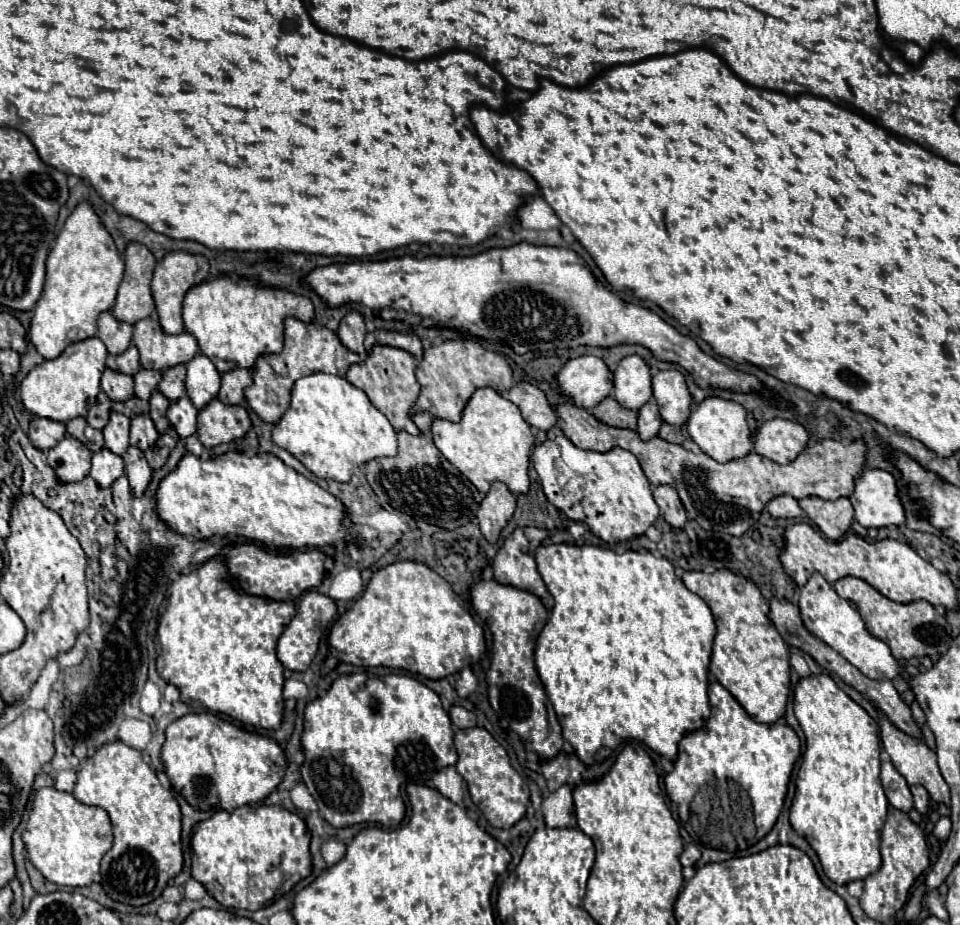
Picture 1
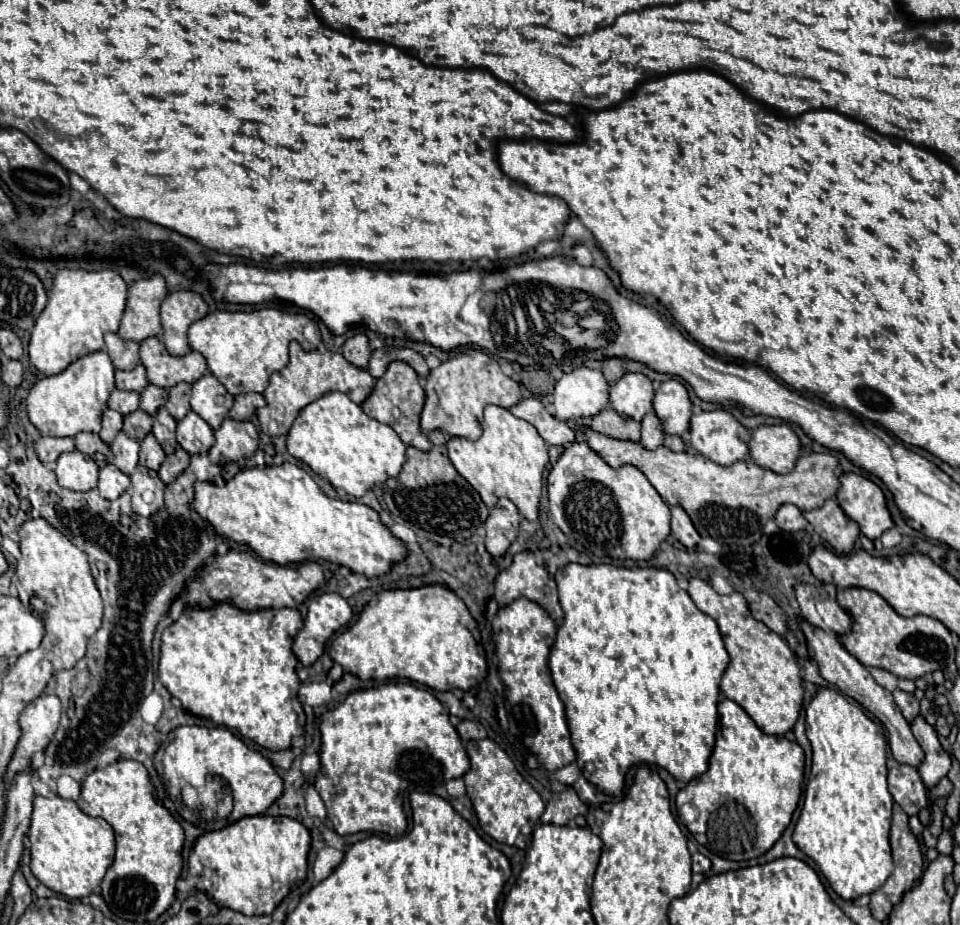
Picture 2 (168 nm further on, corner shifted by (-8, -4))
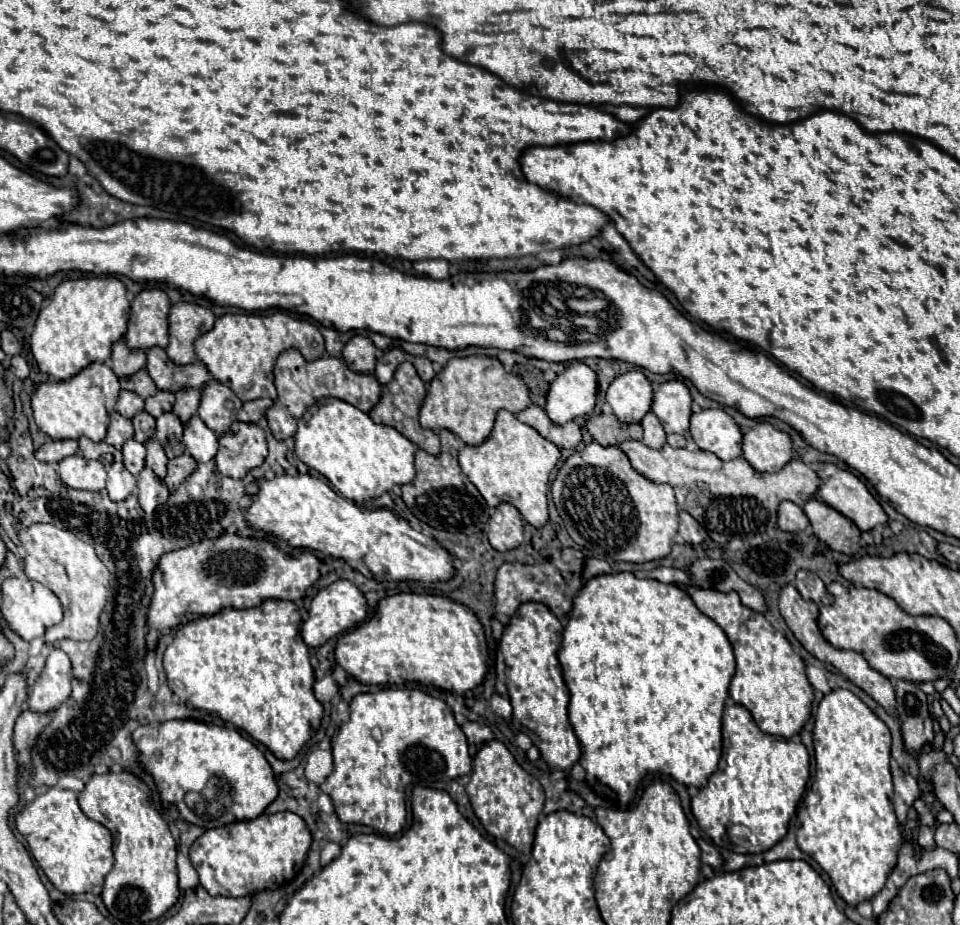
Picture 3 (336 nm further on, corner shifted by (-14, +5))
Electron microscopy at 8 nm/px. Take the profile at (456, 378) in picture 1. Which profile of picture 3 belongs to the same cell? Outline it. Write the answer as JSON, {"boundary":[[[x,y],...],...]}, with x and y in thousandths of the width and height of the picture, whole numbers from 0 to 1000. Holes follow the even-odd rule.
{"boundary":[[[472,386],[453,410],[455,412],[447,414],[447,423],[436,446],[436,457],[439,462],[451,466],[468,464],[484,481],[501,481],[511,470],[520,442],[541,446],[553,438],[551,421],[545,416],[545,410],[528,403],[514,386]]]}

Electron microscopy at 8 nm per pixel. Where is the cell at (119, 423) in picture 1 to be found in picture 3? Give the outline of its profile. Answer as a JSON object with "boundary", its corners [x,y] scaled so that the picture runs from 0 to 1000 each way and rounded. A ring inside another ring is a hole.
{"boundary":[[[141,475],[132,477],[128,481],[128,503],[132,505],[134,511],[145,514],[147,507],[151,505],[151,481],[143,479]]]}

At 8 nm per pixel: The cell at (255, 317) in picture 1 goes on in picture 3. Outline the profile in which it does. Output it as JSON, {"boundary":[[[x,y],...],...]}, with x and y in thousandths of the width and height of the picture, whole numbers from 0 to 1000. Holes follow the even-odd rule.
{"boundary":[[[301,338],[284,341],[232,341],[224,347],[224,354],[203,369],[205,388],[216,397],[220,408],[236,416],[255,436],[264,431],[286,431],[284,397],[289,386],[299,379],[309,377],[318,390],[328,390],[339,384],[336,362],[320,347],[309,347]]]}

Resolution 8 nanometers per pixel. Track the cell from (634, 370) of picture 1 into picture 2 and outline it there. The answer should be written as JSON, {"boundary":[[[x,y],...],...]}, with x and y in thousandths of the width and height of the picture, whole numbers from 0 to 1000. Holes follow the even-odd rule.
{"boundary":[[[653,402],[636,417],[634,432],[647,450],[668,456],[670,450],[680,443],[678,411],[670,402]]]}

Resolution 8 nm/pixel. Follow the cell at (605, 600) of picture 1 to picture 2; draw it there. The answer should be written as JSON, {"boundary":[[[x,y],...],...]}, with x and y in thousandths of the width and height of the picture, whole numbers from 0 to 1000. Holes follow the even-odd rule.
{"boundary":[[[595,608],[586,614],[580,616],[578,621],[578,629],[582,636],[582,651],[586,657],[586,675],[580,681],[580,690],[572,709],[572,724],[578,737],[578,744],[582,748],[582,755],[589,763],[589,774],[591,774],[591,785],[595,791],[595,804],[599,809],[601,815],[601,826],[607,832],[609,841],[620,848],[626,856],[636,858],[636,861],[647,861],[649,854],[649,845],[651,845],[651,837],[657,828],[664,826],[682,826],[693,830],[697,837],[701,837],[705,843],[718,845],[720,841],[724,841],[726,837],[734,835],[739,815],[743,811],[743,802],[745,802],[745,791],[747,791],[747,759],[751,755],[749,750],[749,735],[759,718],[759,709],[753,696],[753,688],[749,683],[747,672],[730,662],[720,644],[716,642],[716,638],[711,638],[707,642],[707,631],[703,627],[703,623],[693,616],[693,614],[649,614],[649,612],[639,612],[639,610],[601,610]],[[618,824],[620,826],[620,835],[609,832],[609,826]]]}

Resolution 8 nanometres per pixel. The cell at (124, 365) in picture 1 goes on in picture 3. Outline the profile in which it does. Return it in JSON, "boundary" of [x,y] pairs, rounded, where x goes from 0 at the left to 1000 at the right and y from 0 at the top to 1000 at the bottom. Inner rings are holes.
{"boundary":[[[147,399],[145,403],[136,405],[136,408],[130,408],[126,410],[126,418],[132,421],[132,423],[139,423],[143,425],[145,429],[153,431],[153,429],[159,429],[164,425],[164,418],[159,414],[159,410],[155,408],[155,403],[151,399]]]}

